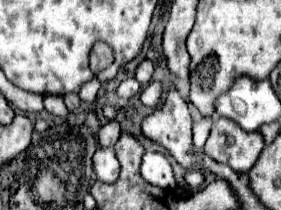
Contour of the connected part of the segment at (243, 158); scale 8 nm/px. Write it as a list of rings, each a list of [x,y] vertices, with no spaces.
[[[218,118],[214,136],[206,140],[204,152],[236,172],[248,172],[264,148],[260,132],[244,132],[234,120]]]

